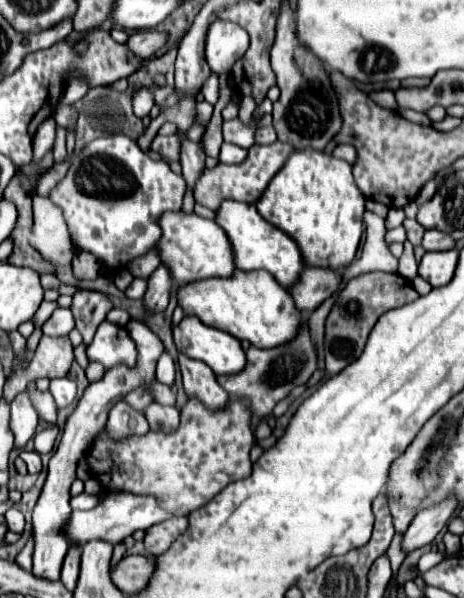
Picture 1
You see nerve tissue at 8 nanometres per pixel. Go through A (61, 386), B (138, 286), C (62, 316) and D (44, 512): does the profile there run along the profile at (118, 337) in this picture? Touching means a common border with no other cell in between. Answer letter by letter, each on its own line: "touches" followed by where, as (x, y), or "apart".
A: apart
B: apart
C: apart
D: touches (135, 352)

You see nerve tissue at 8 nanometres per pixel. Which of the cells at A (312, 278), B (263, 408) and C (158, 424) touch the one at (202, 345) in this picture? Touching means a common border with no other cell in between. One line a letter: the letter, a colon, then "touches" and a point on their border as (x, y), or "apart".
A: apart
B: touches (239, 371)
C: apart

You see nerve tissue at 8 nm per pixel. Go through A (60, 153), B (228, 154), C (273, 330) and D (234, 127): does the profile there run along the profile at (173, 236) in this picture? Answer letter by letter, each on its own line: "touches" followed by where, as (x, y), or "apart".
A: apart
B: apart
C: touches (209, 278)
D: apart

